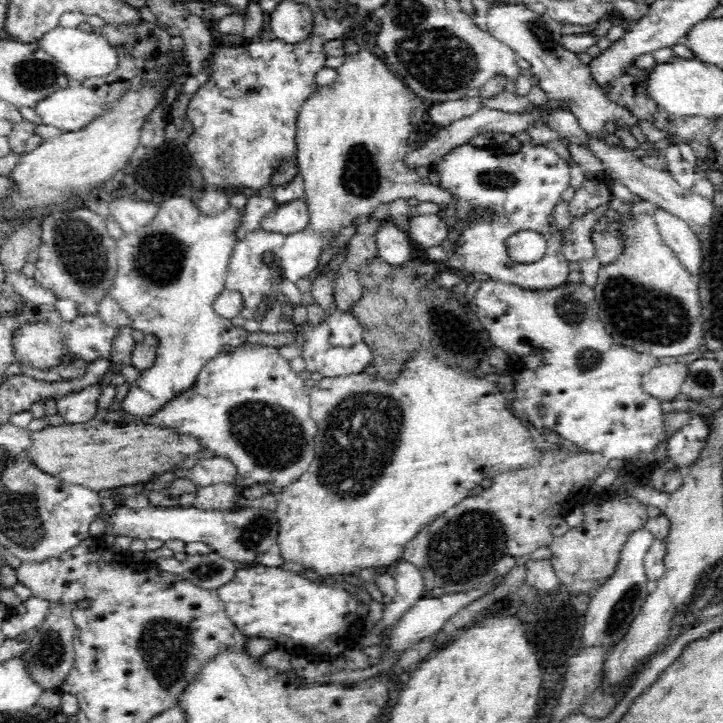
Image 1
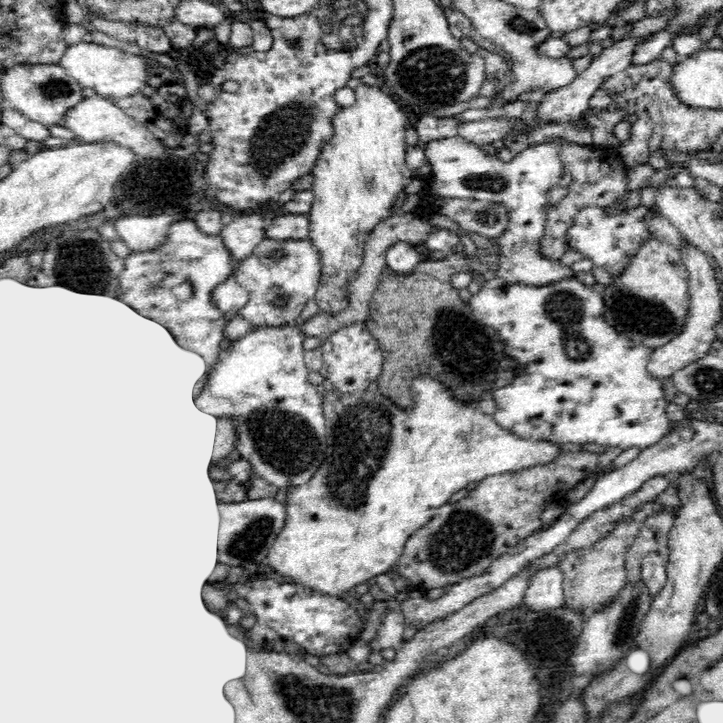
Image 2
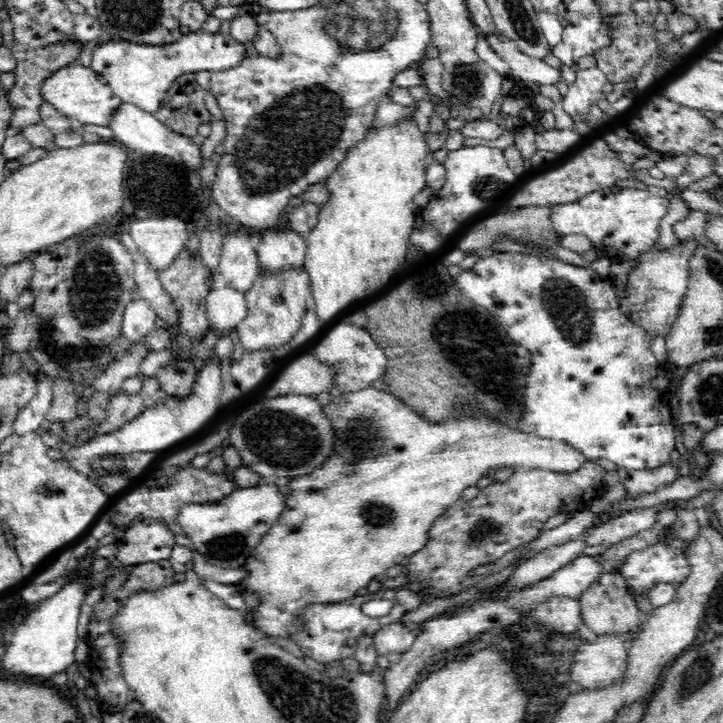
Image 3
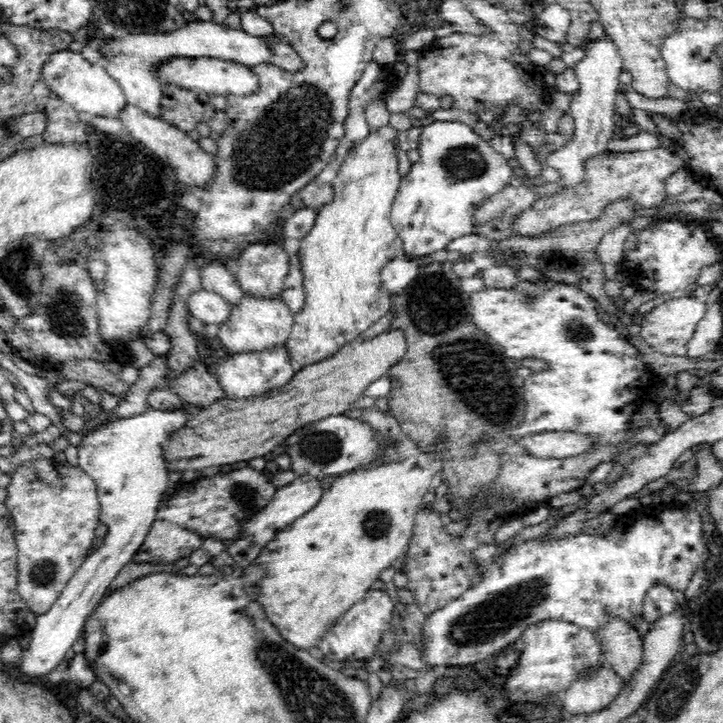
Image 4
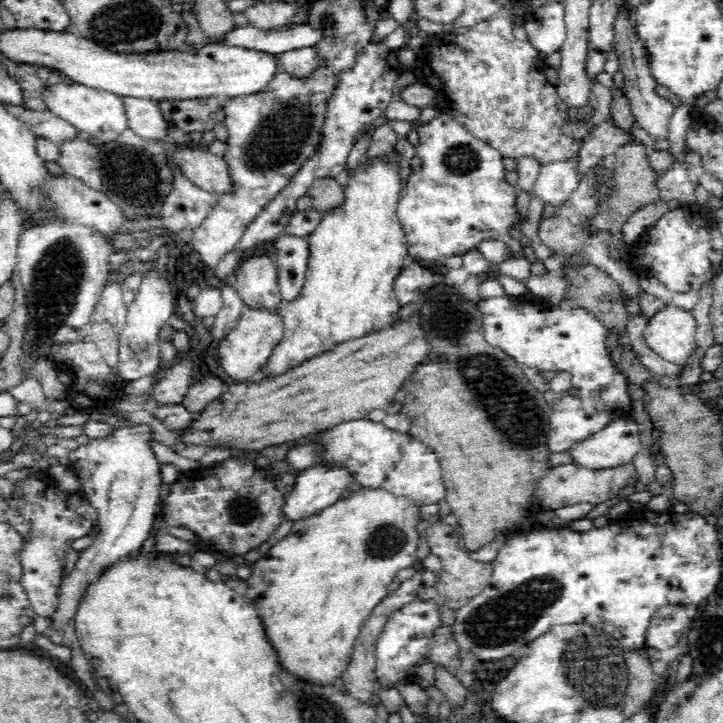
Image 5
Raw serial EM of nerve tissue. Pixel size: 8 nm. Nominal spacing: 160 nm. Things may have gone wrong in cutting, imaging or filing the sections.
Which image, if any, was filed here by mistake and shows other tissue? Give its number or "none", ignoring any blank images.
none

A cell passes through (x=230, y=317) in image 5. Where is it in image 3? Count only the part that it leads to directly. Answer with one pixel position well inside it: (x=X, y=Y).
(x=239, y=264)

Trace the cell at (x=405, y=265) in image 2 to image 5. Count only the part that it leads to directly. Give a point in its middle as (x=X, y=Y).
(x=414, y=281)

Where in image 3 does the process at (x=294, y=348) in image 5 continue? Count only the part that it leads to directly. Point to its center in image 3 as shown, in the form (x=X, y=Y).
(x=362, y=232)

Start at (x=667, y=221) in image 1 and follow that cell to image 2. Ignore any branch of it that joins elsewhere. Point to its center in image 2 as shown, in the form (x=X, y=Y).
(x=697, y=338)

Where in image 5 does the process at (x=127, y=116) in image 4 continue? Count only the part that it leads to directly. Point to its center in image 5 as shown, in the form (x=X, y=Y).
(x=210, y=173)

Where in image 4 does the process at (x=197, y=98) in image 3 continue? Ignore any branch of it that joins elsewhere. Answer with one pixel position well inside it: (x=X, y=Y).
(x=182, y=108)

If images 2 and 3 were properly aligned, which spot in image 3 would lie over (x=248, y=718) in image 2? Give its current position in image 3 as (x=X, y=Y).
(x=244, y=720)

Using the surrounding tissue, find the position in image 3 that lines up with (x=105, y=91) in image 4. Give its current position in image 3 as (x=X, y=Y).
(x=116, y=110)

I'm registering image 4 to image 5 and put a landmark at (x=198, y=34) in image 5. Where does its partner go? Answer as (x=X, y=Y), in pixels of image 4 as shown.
(x=206, y=35)

